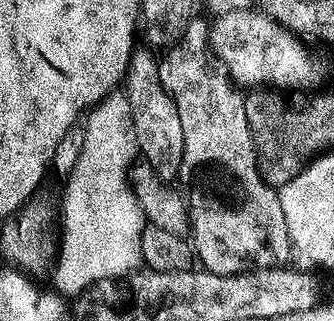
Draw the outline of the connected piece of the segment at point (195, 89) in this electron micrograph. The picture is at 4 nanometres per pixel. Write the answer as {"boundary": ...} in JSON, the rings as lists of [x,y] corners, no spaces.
{"boundary":[[[192,17],[187,22],[183,38],[166,55],[167,63],[165,59],[163,67],[165,86],[175,101],[177,117],[181,117],[184,141],[181,183],[187,186],[185,202],[189,208],[189,235],[193,240],[194,258],[203,262],[200,263],[202,270],[214,275],[242,275],[286,264],[290,260],[287,258],[293,255],[293,248],[285,225],[285,213],[281,213],[279,193],[265,182],[259,171],[249,121],[245,121],[244,92],[211,53],[210,22],[206,18]]]}

